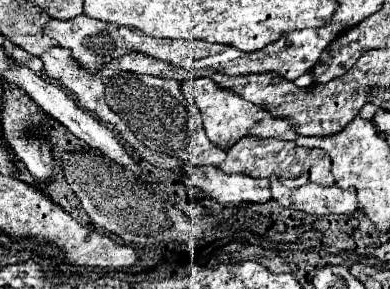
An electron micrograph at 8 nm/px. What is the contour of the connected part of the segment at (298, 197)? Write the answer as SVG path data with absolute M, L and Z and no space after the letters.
M269 179L269 189L273 191L273 199L289 209L299 209L315 215L329 215L329 213L345 213L351 215L359 203L353 189L339 189L321 187L321 185L303 185L299 189L287 189L279 183L279 179Z

